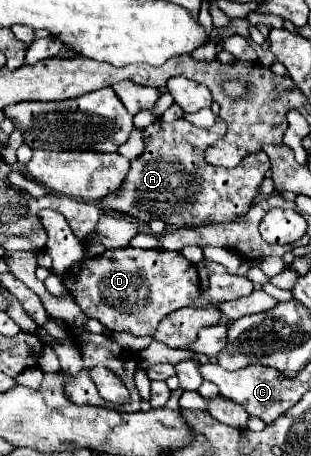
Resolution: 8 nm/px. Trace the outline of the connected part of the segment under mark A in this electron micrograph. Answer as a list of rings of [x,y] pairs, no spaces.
[[[217,117],[217,123],[209,129],[195,127],[193,123],[179,119],[167,125],[165,121],[155,121],[149,127],[145,127],[145,153],[131,163],[131,169],[127,173],[127,179],[119,187],[117,193],[105,197],[99,201],[99,205],[107,211],[117,211],[123,215],[131,215],[135,221],[149,223],[153,219],[161,219],[169,225],[179,225],[179,227],[195,227],[195,225],[211,225],[211,223],[229,223],[237,221],[247,213],[247,209],[253,205],[253,199],[257,197],[257,189],[261,181],[265,179],[265,171],[269,169],[269,157],[265,151],[257,151],[247,155],[237,167],[233,169],[223,169],[223,167],[213,167],[205,161],[205,149],[213,145],[217,139],[225,137],[227,123]]]

